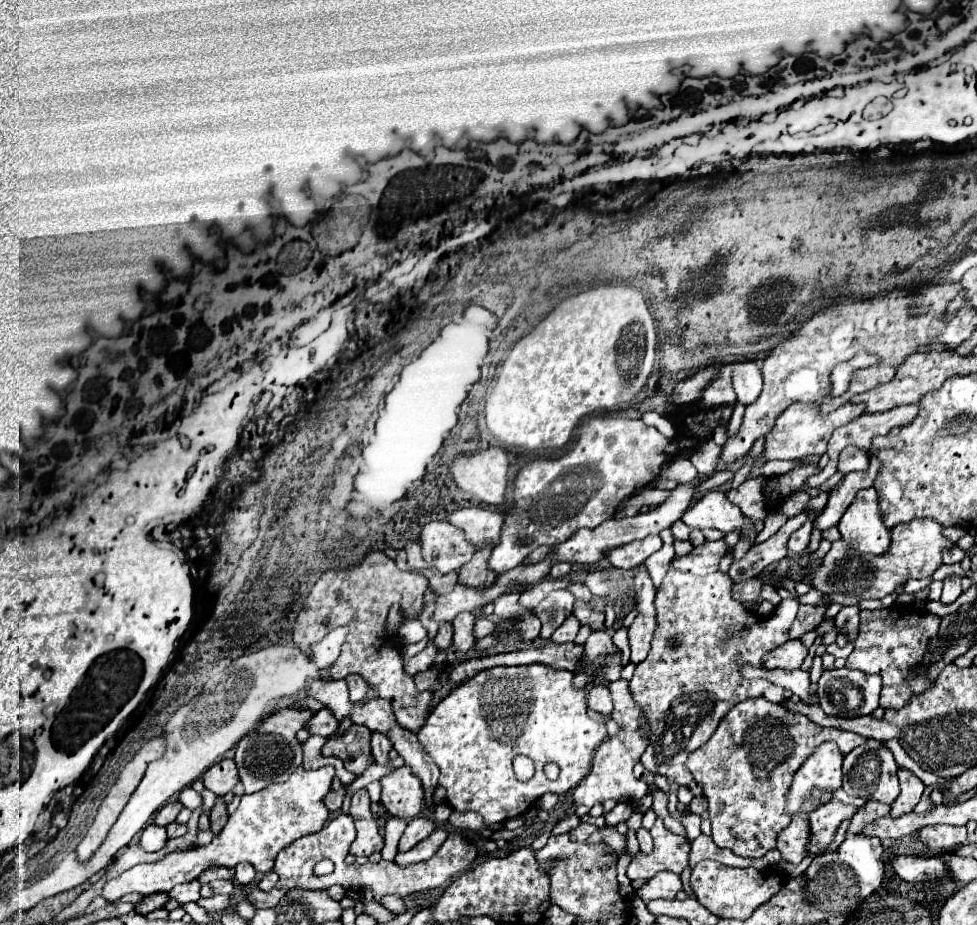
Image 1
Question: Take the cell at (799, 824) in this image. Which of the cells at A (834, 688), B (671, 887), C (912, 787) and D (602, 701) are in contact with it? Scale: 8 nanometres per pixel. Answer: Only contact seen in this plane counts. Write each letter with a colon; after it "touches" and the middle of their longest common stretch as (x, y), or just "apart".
A: apart
B: apart
C: apart
D: apart

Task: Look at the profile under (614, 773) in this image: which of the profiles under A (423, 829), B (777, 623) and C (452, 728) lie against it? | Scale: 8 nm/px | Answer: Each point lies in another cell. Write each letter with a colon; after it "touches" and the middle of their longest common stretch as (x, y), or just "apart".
A: apart
B: touches (636, 701)
C: touches (591, 765)

